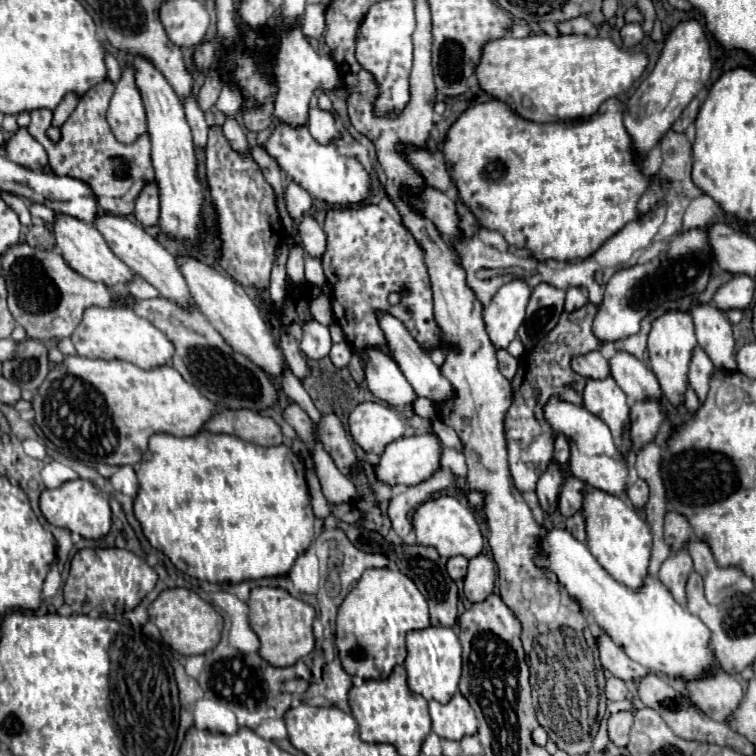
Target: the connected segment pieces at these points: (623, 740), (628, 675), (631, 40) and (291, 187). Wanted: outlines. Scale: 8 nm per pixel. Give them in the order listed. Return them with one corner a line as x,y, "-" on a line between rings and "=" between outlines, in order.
618,712
608,718
608,734
616,746
628,744
628,732
632,728
632,720
634,720
632,712
=
600,636
598,638
598,646
600,646
600,662
604,670
610,670
616,678
624,680
624,682
640,682
648,670
642,664
636,664
634,660
630,660
608,636
=
624,24
624,28
620,30
620,36
624,46
630,48
630,46
636,46
644,38
644,30
640,24
=
289,181
284,193
286,210
292,220
300,220
312,206
312,197
294,181

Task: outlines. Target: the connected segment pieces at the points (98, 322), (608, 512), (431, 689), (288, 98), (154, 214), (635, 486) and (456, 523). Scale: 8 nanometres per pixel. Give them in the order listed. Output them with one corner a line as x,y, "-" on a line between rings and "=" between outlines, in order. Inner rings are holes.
88,308
82,322
72,334
76,352
84,358
102,358
102,360
126,360
144,370
172,364
174,344
160,332
150,320
144,320
130,308
=
598,488
584,490
582,514
586,518
588,548
594,554
594,558
600,562
600,566
624,586
640,588
644,576
648,574
646,566
648,566
650,548
652,548
652,534
648,524
622,498
612,496
=
430,626
424,630
412,630
406,636
408,656
404,668
408,672
408,686
414,694
424,696
426,700
436,700
448,704
448,700
458,692
458,680
462,672
462,646
452,628
=
300,24
282,32
280,52
272,60
272,70
274,70
274,78
276,78
276,86
278,86
278,94
276,94
276,102
274,102
274,116
290,126
306,124
308,102
316,90
330,92
330,90
338,88
338,84
340,84
340,76
338,76
332,56
314,52
314,48
308,44
306,36
302,34
=
156,182
146,184
142,188
142,192
136,200
134,216
144,228
154,226
158,222
158,218
160,218
160,190
158,190
=
638,478
636,482
632,482
626,490
626,496
630,498
630,502
636,506
636,508
644,508
644,504
648,502
648,484
646,480
=
440,496
436,500
428,500
422,506
416,508
414,518
414,534
416,540
422,546
434,546
442,558
452,558
452,556
464,556
464,558
476,558
482,552
482,534
480,534
480,526
472,514
470,508
466,508
464,504
460,504
456,498
452,496

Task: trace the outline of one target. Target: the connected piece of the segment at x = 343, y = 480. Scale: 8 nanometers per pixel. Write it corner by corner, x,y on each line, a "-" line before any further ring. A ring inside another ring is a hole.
316,444
312,452
314,452
312,458
316,462
316,476
320,480
326,500
330,504
342,504
342,502
356,500
358,492
356,492
354,484
344,474
340,474
340,470
334,466
332,458
324,452
324,448
320,444

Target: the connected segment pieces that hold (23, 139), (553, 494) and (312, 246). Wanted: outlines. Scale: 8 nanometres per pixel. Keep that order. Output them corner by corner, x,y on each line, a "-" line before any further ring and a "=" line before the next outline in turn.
20,128
6,144
6,154
14,164
20,164
28,170
44,170
48,166
48,154
44,146
34,140
26,128
=
552,460
546,468
546,472
540,476
538,486
536,486
536,494
540,500
540,506
544,512
554,512
558,506
558,492
560,492
560,484
562,484
562,470
560,464
556,464
556,460
=
304,216
302,222
298,224
298,234
300,234
300,242
302,248
314,256
314,258
322,258
326,252
326,236
324,236
324,228
322,224
318,224
312,216

